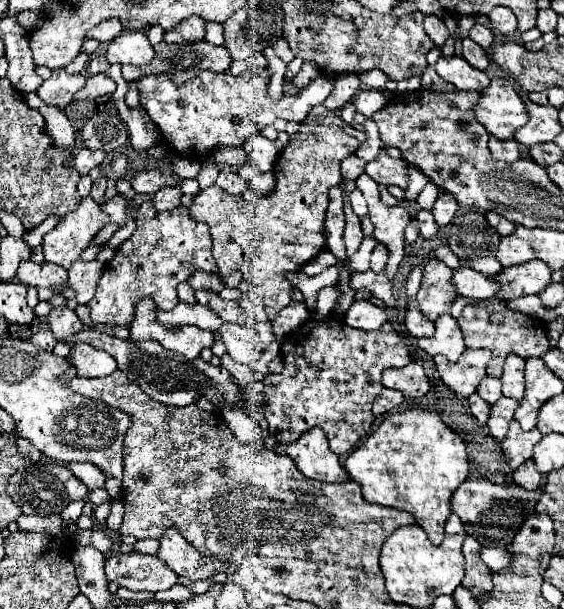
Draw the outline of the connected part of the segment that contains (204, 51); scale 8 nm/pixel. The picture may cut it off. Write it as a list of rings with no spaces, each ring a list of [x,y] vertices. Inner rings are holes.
[[[196,41],[196,43],[182,43],[182,45],[176,45],[176,43],[158,43],[154,45],[154,59],[152,63],[144,65],[144,67],[134,67],[134,65],[124,65],[122,67],[122,77],[126,81],[138,81],[140,77],[144,75],[150,75],[150,73],[164,73],[168,75],[170,81],[176,81],[176,83],[188,83],[192,81],[200,71],[214,71],[214,73],[224,73],[228,71],[232,59],[230,59],[230,53],[228,49],[224,47],[216,47],[208,41]],[[190,77],[190,79],[188,79]]]

